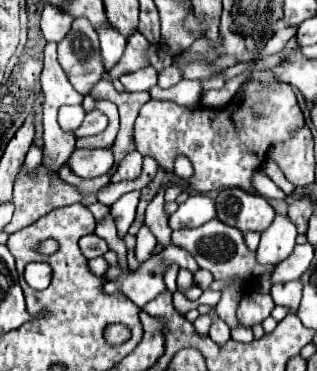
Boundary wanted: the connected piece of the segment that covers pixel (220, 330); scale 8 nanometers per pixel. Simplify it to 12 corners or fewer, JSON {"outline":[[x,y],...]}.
{"outline":[[215,320],[209,332],[217,346],[229,340],[225,322]]}

